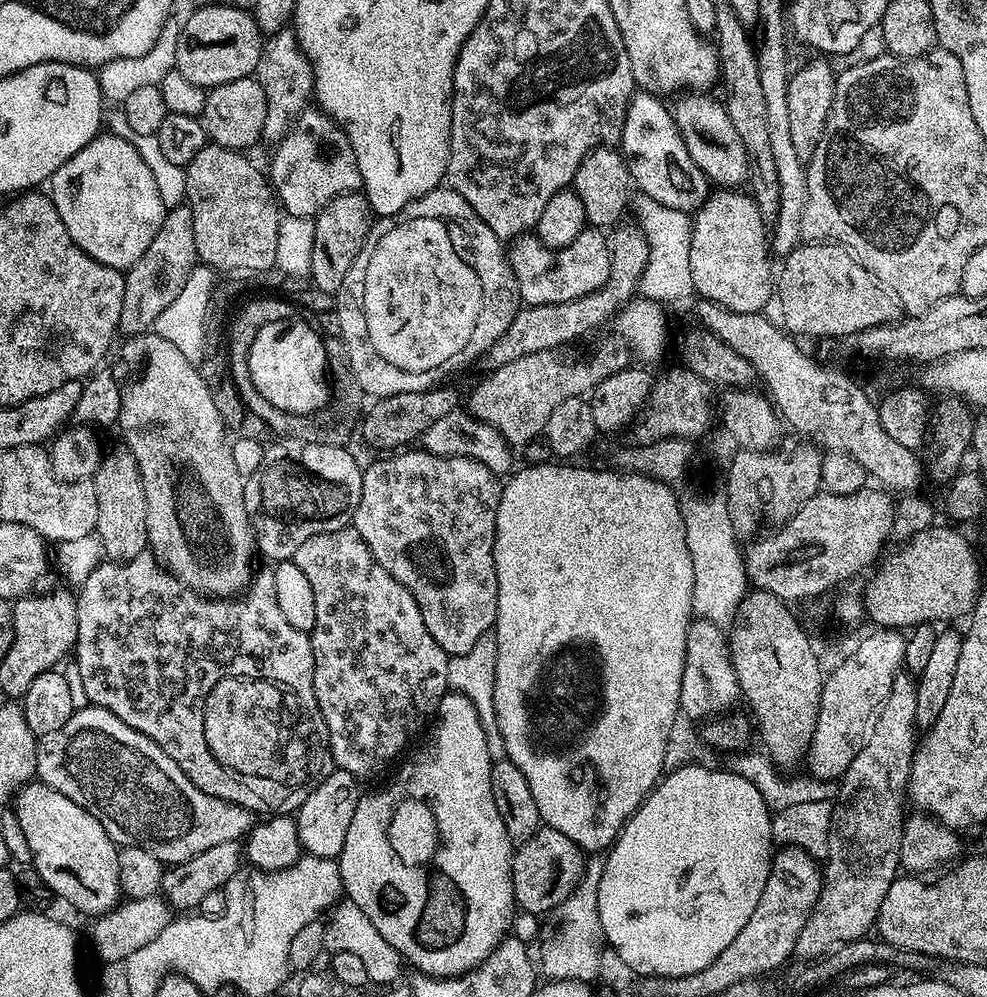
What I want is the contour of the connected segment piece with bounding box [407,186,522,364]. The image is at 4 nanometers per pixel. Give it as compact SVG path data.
M450 186L435 188L424 196L411 200L408 203L407 211L413 217L433 216L435 220L443 220L449 225L457 224L468 235L468 244L472 247L473 254L476 255L474 267L478 274L478 282L482 286L484 300L480 303L478 322L474 322L470 342L466 342L466 346L462 346L462 350L456 353L454 360L455 363L460 364L468 364L471 360L479 361L498 342L502 334L506 334L510 322L514 322L516 313L522 307L518 282L514 278L514 270L508 265L505 245L496 237L494 230L490 230L490 226L486 226L486 222L482 222L482 218L478 218L478 214L470 206L470 202L466 202L466 198L462 198L462 194L458 194Z

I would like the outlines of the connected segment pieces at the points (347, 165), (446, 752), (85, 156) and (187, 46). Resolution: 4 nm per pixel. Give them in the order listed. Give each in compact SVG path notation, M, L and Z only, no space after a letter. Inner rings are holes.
M323 110L302 111L295 119L283 140L275 145L276 153L272 156L272 165L268 168L268 176L272 179L272 188L280 199L283 210L289 216L315 217L334 198L347 192L355 192L361 187L360 171L356 165L356 155L348 142L344 129Z
M455 690L445 692L440 705L436 707L435 720L431 728L432 733L429 734L428 741L401 766L393 784L386 785L381 792L372 792L369 796L368 793L361 795L354 810L354 818L350 818L350 830L346 830L344 848L338 857L340 882L343 895L357 904L358 909L370 918L375 929L382 934L382 938L394 950L400 952L409 965L412 963L416 967L413 969L419 970L425 976L461 976L463 972L469 972L479 966L499 946L500 941L509 935L508 927L512 924L512 912L517 911L512 885L514 845L498 814L498 806L494 806L492 793L494 773L492 773L492 756L488 753L490 737L484 733L474 702L470 702L470 698L466 698L461 692Z
M97 134L78 154L58 166L50 177L52 205L66 226L70 238L98 262L111 268L131 268L164 221L166 203L160 197L152 168L140 157L131 139Z
M212 2L205 8L198 9L188 21L183 21L177 42L175 71L180 72L187 81L194 82L194 86L205 90L217 88L226 82L249 79L255 73L261 58L262 44L261 41L256 41L256 36L258 37L258 32L251 11Z

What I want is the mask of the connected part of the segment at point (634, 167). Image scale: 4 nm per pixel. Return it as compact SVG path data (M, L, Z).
M643 90L637 91L633 95L632 101L628 103L628 109L626 110L624 129L620 135L618 148L627 159L631 183L635 187L637 184L643 195L654 198L654 202L658 202L662 206L670 206L670 210L682 210L692 214L708 199L710 181L707 176L702 174L702 170L698 170L698 166L694 166L694 162L682 142L680 131L674 122L669 105L661 97L653 96L651 92Z

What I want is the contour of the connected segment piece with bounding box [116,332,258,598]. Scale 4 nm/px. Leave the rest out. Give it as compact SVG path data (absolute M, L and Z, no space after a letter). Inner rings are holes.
M155 332L134 334L125 340L128 341L120 352L123 360L130 367L136 368L136 373L120 386L121 407L116 426L124 438L123 447L130 450L142 480L146 530L151 551L172 575L179 577L193 591L214 598L235 597L243 593L254 579L252 555L258 552L258 539L253 517L244 505L245 477L241 476L238 466L234 466L231 443L227 439L224 441L226 432L217 416L211 385L206 384L193 361L185 358L172 340ZM150 460L176 460L170 464L186 464L184 486L188 486L186 490L192 494L172 496L168 492L172 488L166 488L172 486L172 474L168 484L160 478L150 484Z

